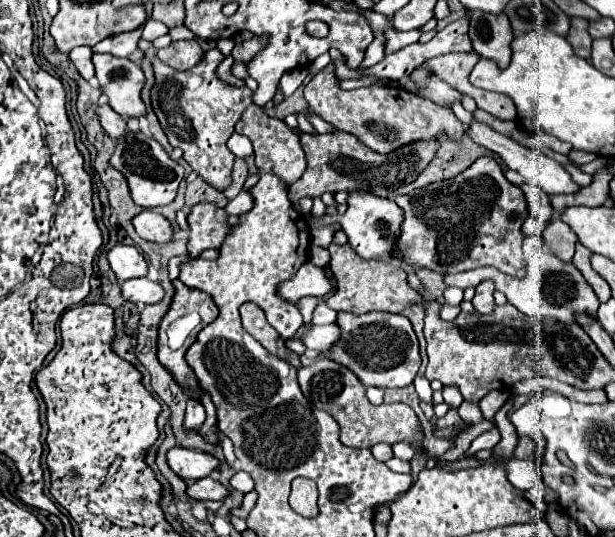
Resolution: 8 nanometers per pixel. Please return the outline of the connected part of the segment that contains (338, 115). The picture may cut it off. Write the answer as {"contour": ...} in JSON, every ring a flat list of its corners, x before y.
{"contour":[[331,65,323,73,311,77,311,81,305,87,305,99,309,107,319,117,329,121,335,129,355,135,365,147,383,155,397,151,407,143,431,141,431,139,439,139,441,135,459,141,465,131,463,123,455,117,455,113,449,107,413,95,403,87,373,85,373,87,343,91,335,81,331,81]]}

